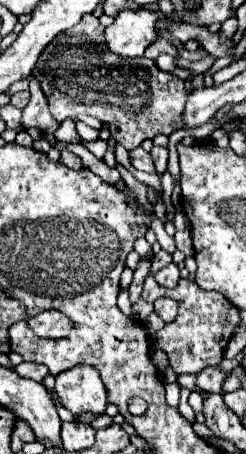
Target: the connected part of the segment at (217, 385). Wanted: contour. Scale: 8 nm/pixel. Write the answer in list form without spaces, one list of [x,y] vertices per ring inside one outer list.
[[[205,367],[199,375],[197,375],[197,387],[201,391],[211,391],[211,393],[221,393],[225,379],[229,377],[229,373],[221,371],[219,367]]]

